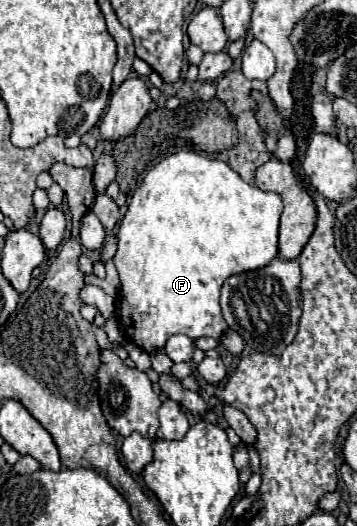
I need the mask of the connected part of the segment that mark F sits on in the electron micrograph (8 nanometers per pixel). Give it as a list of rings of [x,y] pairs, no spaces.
[[[181,150],[164,158],[160,164],[156,164],[142,180],[142,184],[138,186],[138,190],[132,196],[132,202],[128,204],[128,210],[124,214],[124,218],[118,224],[116,230],[116,240],[118,240],[118,250],[114,256],[114,266],[118,270],[120,276],[120,324],[124,328],[132,328],[132,342],[138,344],[140,348],[144,348],[146,352],[158,352],[164,348],[168,336],[172,334],[186,334],[194,340],[202,338],[202,336],[210,336],[220,340],[222,334],[228,330],[222,314],[220,314],[220,304],[218,304],[218,296],[220,296],[220,288],[222,282],[234,274],[240,272],[248,272],[248,270],[256,270],[266,266],[272,258],[276,258],[278,254],[278,220],[282,214],[282,200],[278,194],[274,192],[264,192],[248,182],[244,182],[226,162],[201,154],[194,150]]]

